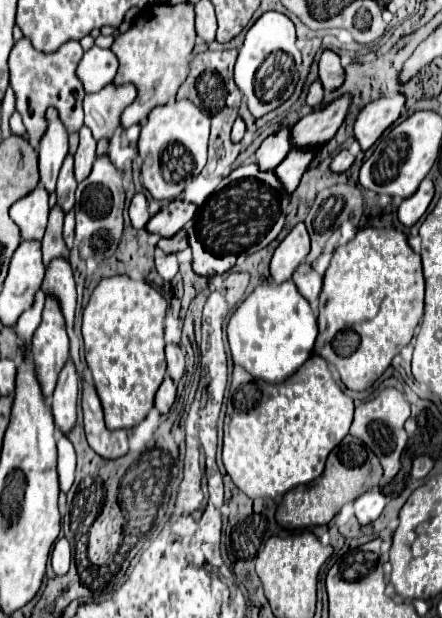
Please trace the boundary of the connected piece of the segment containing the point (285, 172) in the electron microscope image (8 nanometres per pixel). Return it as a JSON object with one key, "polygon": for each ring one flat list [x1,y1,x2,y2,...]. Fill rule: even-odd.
{"polygon":[[320,146,316,148,294,148,282,162,280,166,274,170,278,174,278,178,282,178,282,182,286,182,286,190,296,190,300,176,306,172,306,168,310,166,310,162,314,160,316,152,320,150]]}

